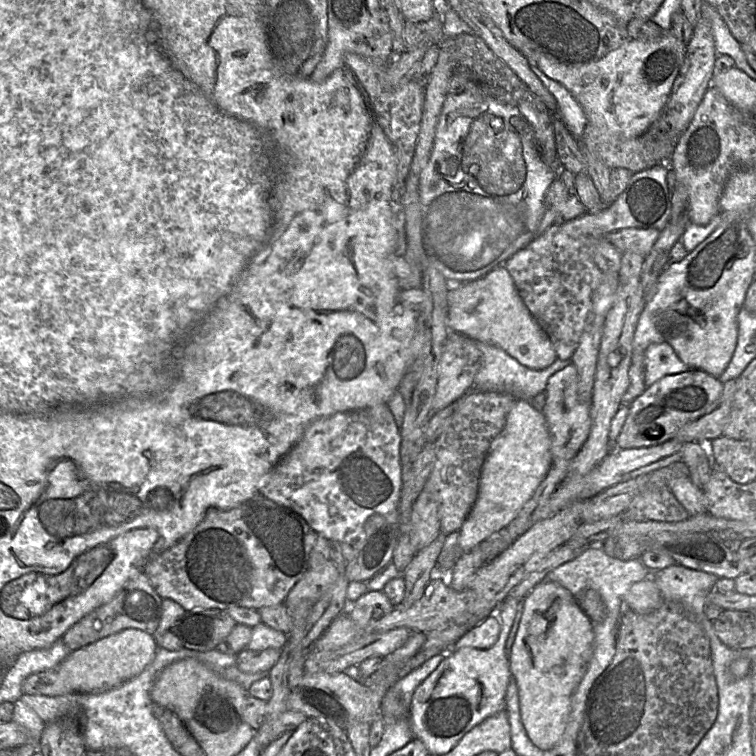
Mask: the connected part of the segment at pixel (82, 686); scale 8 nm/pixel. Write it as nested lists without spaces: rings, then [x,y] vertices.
[[[136,628],[124,629],[70,652],[54,668],[29,675],[22,681],[22,693],[49,696],[102,693],[139,675],[154,659],[156,649],[153,635]]]

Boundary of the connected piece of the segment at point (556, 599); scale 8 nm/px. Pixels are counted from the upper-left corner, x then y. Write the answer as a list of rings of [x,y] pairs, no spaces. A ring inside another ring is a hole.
[[[544,579],[523,598],[522,616],[509,654],[510,670],[518,688],[523,726],[529,739],[541,750],[553,748],[565,730],[571,696],[592,657],[594,638],[592,622],[578,606],[574,595],[559,583]]]

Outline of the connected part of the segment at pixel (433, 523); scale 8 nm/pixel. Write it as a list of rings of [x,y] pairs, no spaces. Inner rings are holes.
[[[423,488],[413,503],[410,523],[402,526],[391,563],[403,576],[414,556],[430,545],[440,533],[437,503],[431,493]]]

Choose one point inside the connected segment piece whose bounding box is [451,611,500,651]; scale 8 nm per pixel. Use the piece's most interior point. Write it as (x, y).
(483, 636)

